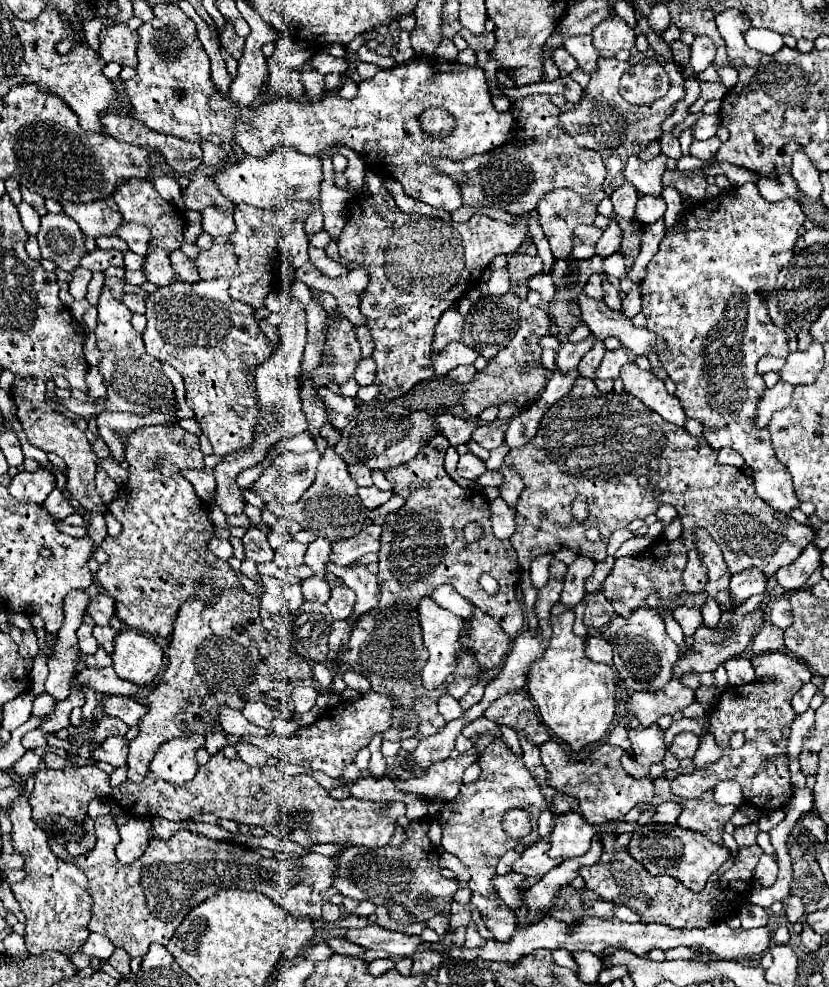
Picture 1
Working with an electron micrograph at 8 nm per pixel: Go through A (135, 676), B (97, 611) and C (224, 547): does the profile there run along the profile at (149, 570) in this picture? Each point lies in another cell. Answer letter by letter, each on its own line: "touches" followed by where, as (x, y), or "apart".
A: touches (139, 631)
B: touches (112, 600)
C: touches (213, 552)

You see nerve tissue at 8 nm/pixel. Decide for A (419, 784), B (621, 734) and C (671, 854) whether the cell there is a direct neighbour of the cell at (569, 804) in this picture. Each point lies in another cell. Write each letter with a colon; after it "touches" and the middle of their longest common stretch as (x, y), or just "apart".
A: touches (455, 796)
B: apart
C: apart

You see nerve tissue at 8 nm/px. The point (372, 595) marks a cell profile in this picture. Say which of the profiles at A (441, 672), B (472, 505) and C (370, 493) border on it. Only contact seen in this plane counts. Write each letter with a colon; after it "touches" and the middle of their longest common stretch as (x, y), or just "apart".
A: apart
B: touches (374, 607)
C: apart

